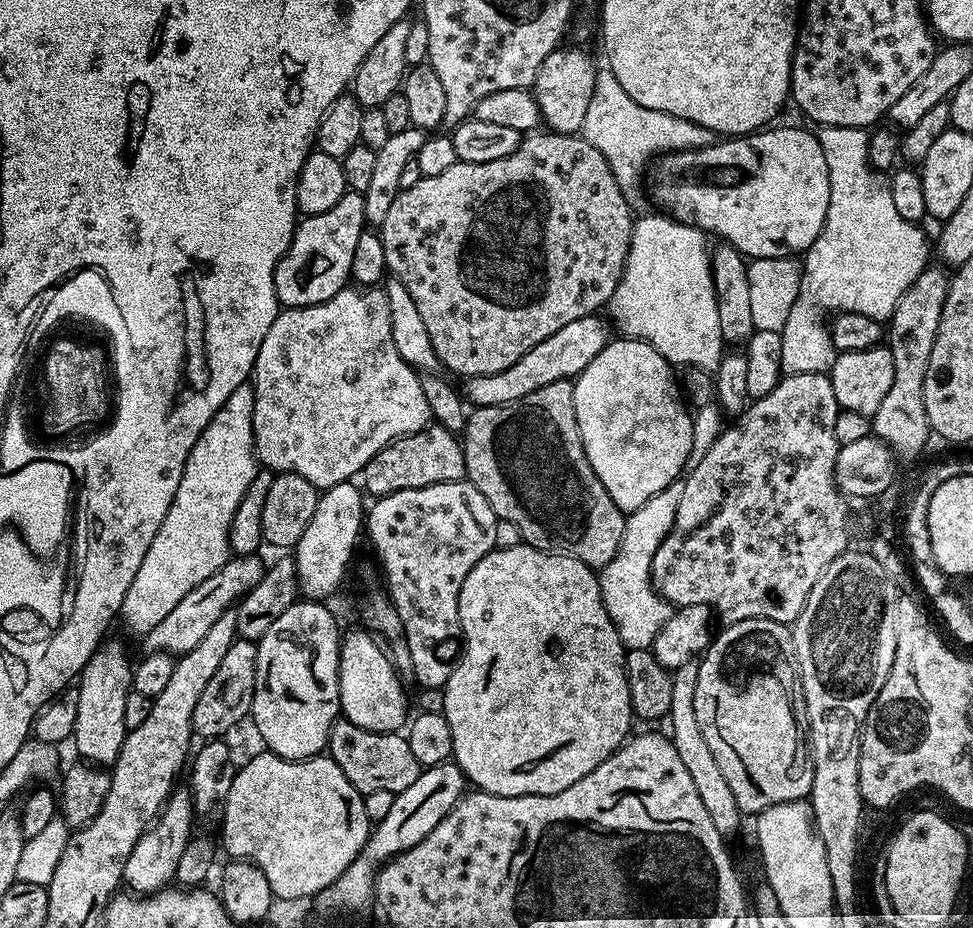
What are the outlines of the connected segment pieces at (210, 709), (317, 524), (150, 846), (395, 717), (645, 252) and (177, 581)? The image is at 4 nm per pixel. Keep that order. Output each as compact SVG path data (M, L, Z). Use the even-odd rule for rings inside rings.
M237 638L230 650L226 650L226 658L222 658L214 678L210 678L206 690L198 694L198 706L194 706L192 715L192 730L197 737L204 740L223 738L230 726L250 716L256 685L256 645L255 640Z
M345 482L335 484L320 492L320 501L314 510L314 518L310 518L310 523L306 526L306 531L302 533L302 538L296 543L294 549L294 559L296 561L296 582L299 591L309 600L317 602L323 601L324 596L328 596L344 580L344 575L348 572L348 563L352 560L352 555L356 552L356 539L362 536L362 525L366 520L366 496L359 487L355 488L355 483Z
M177 787L169 794L168 801L155 822L144 831L142 838L138 838L134 850L130 850L130 858L126 858L122 884L129 893L151 894L169 887L175 881L178 862L181 861L188 841L194 836L192 820L194 821L192 796L187 787Z
M360 626L353 632L345 631L340 642L340 711L343 719L367 732L400 732L410 716L408 704L410 708L409 693L394 666L390 666L378 651L371 634Z
M644 214L633 223L630 250L624 263L624 273L614 290L606 312L613 325L620 324L625 337L647 340L666 358L669 364L688 364L689 369L714 370L724 353L724 339L718 319L718 302L712 281L712 257L703 228L692 224L681 224L667 214L650 216Z
M245 382L226 398L226 402L210 418L206 430L194 442L194 450L190 450L186 466L182 470L182 482L178 482L178 490L174 494L174 502L170 502L170 510L166 510L166 518L162 518L162 526L158 526L158 534L154 534L154 542L150 542L150 550L146 550L146 558L142 558L142 566L138 566L138 574L134 574L134 582L130 582L130 590L126 590L126 598L120 607L119 619L132 632L143 634L154 630L190 590L194 590L210 574L218 571L230 558L228 535L230 522L234 522L234 510L238 510L238 502L242 502L242 494L254 482L258 471L256 449L252 446L252 415L254 414L254 390L251 383Z

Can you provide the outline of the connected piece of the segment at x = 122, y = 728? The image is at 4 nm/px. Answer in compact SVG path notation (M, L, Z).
M108 638L101 643L86 662L86 666L80 672L78 685L75 689L78 698L78 710L74 718L71 739L76 740L76 752L81 761L97 766L111 766L116 763L120 748L124 744L124 737L128 735L129 728L126 726L126 698L134 691L132 687L133 661L128 661L128 652L120 640Z

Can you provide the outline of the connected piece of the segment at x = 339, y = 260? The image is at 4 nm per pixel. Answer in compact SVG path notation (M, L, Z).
M351 190L342 194L330 210L304 216L296 225L292 244L276 264L274 286L276 298L284 308L305 308L324 304L349 283L358 238L366 230L365 206L361 193Z

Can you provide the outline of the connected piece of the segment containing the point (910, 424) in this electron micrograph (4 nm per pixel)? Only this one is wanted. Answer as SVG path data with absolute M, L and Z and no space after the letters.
M943 267L924 268L906 294L898 298L898 306L894 306L886 324L886 347L894 358L894 382L890 382L890 391L882 398L882 406L878 406L870 419L872 432L900 458L918 455L930 437L924 401L926 366L930 366L930 350L934 350L934 338L938 338L938 322L942 318L949 279L949 273Z

